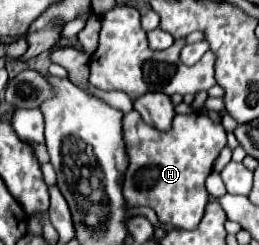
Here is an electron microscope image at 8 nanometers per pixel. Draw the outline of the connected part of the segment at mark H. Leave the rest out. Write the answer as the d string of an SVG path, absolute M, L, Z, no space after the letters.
M136 111L124 115L124 139L130 157L130 165L124 177L124 197L132 207L152 207L158 215L160 223L170 223L180 229L196 229L202 219L204 207L208 203L208 193L204 187L206 177L212 173L212 165L220 151L226 147L226 131L222 123L214 123L210 115L190 113L190 115L176 115L170 131L160 131L150 127L142 121Z

